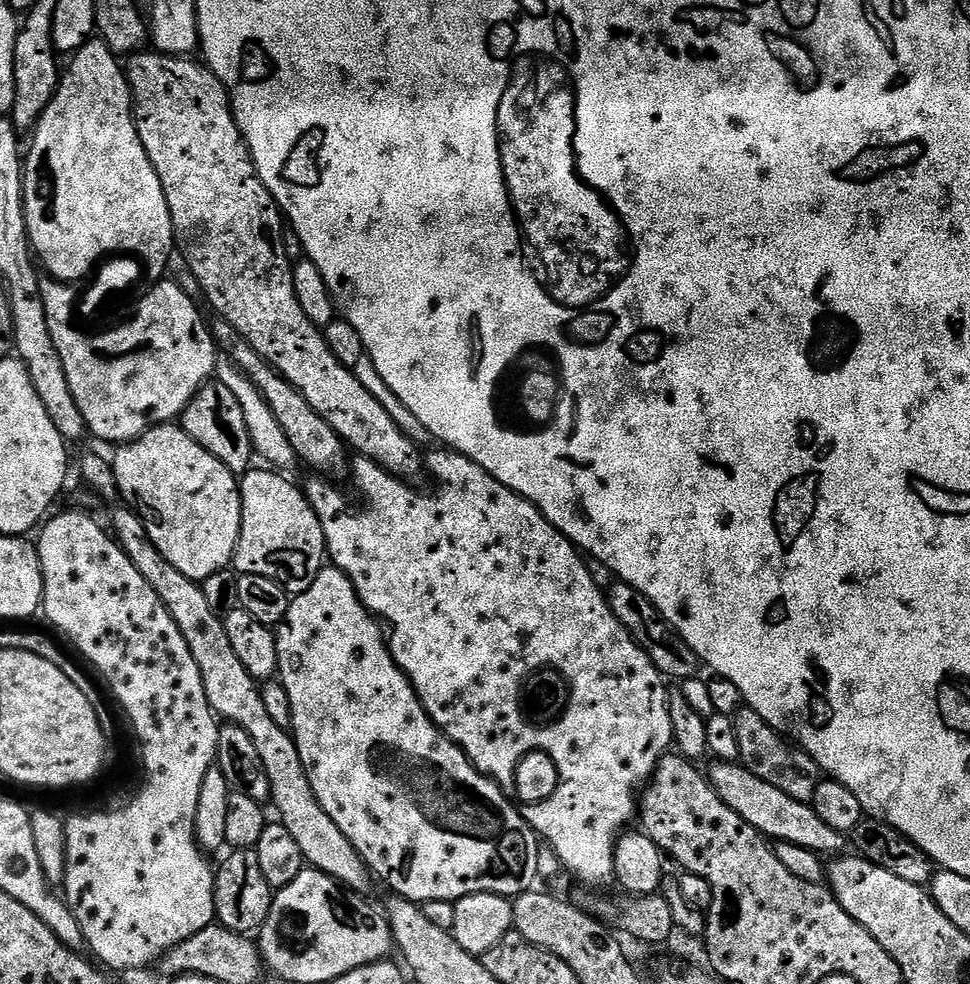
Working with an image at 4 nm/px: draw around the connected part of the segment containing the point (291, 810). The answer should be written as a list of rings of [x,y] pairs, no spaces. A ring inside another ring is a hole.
[[[120,506],[112,516],[110,528],[126,558],[134,562],[134,570],[138,570],[138,574],[150,582],[150,590],[162,598],[170,618],[174,618],[178,630],[182,630],[182,638],[186,638],[186,646],[190,646],[190,654],[194,654],[194,662],[198,662],[202,686],[206,690],[206,702],[210,702],[213,712],[221,721],[242,726],[242,730],[254,738],[262,766],[266,766],[266,774],[270,777],[271,807],[276,807],[280,815],[277,816],[279,823],[290,830],[294,842],[298,842],[298,850],[302,850],[305,865],[318,869],[322,874],[330,874],[330,878],[353,892],[367,893],[367,888],[374,883],[368,864],[358,854],[358,850],[350,846],[350,838],[338,830],[334,818],[322,810],[314,794],[314,786],[310,786],[302,754],[298,754],[298,746],[291,731],[278,726],[278,722],[270,718],[262,703],[260,684],[252,677],[250,670],[242,666],[238,654],[234,654],[234,646],[230,646],[230,638],[226,638],[226,626],[221,613],[210,610],[210,602],[206,602],[203,587],[197,581],[186,578],[186,574],[181,574],[175,566],[166,562],[166,558],[162,558],[162,554],[158,554],[158,546],[150,542],[146,526],[131,508]]]

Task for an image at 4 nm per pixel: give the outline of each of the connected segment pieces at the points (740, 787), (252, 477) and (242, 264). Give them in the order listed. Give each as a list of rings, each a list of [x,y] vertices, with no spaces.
[[[716,762],[713,765],[712,769],[707,769],[706,775],[716,793],[722,798],[722,802],[726,802],[726,806],[730,806],[730,810],[734,810],[734,814],[738,814],[743,820],[750,822],[750,826],[754,826],[754,830],[758,830],[762,835],[768,837],[769,841],[802,846],[828,858],[843,853],[849,847],[849,837],[843,832],[834,830],[826,822],[822,822],[822,818],[818,818],[818,814],[812,809],[811,804],[794,802],[794,798],[790,798],[790,794],[782,794],[782,790],[778,790],[778,786],[770,786],[770,782],[762,782],[762,778],[758,778],[758,774],[750,774],[750,770],[746,770],[739,762]]]
[[[267,467],[256,468],[239,477],[242,526],[234,557],[239,575],[262,574],[278,581],[289,594],[304,592],[326,564],[324,531],[318,514],[303,491],[288,481],[287,475]]]
[[[141,50],[135,53],[126,64],[126,75],[132,89],[132,99],[134,101],[138,138],[162,182],[162,190],[166,194],[166,202],[172,219],[174,244],[178,252],[184,255],[185,262],[188,263],[185,264],[187,271],[192,272],[194,278],[200,283],[203,297],[207,298],[213,310],[216,311],[215,315],[221,320],[230,322],[230,326],[234,326],[234,330],[238,330],[238,334],[242,334],[242,338],[246,338],[246,342],[250,342],[250,346],[254,346],[254,350],[258,350],[258,354],[262,354],[262,358],[266,362],[270,362],[270,366],[277,368],[300,391],[302,398],[306,398],[306,402],[310,402],[310,406],[314,406],[314,410],[318,410],[318,414],[322,414],[322,418],[326,418],[326,422],[330,422],[330,426],[334,426],[334,430],[344,439],[345,445],[349,449],[370,458],[374,462],[378,462],[394,476],[412,478],[408,476],[418,475],[419,472],[422,472],[422,452],[416,441],[410,439],[396,425],[394,418],[390,418],[390,414],[382,406],[382,402],[378,398],[374,398],[374,394],[370,394],[370,390],[366,390],[366,386],[362,386],[362,382],[356,377],[355,371],[345,368],[342,362],[338,362],[338,358],[334,358],[330,346],[324,340],[323,331],[314,327],[310,322],[310,318],[306,318],[306,314],[302,314],[302,306],[298,306],[298,294],[294,294],[293,261],[288,260],[286,251],[283,249],[283,230],[286,224],[282,219],[281,210],[276,204],[275,198],[270,194],[268,187],[262,182],[260,175],[256,173],[256,164],[252,160],[252,153],[249,152],[244,137],[240,135],[240,127],[236,124],[236,117],[232,114],[232,105],[227,88],[212,72],[211,68],[203,63],[200,64],[195,64],[192,58],[165,56],[164,53],[155,50]]]

